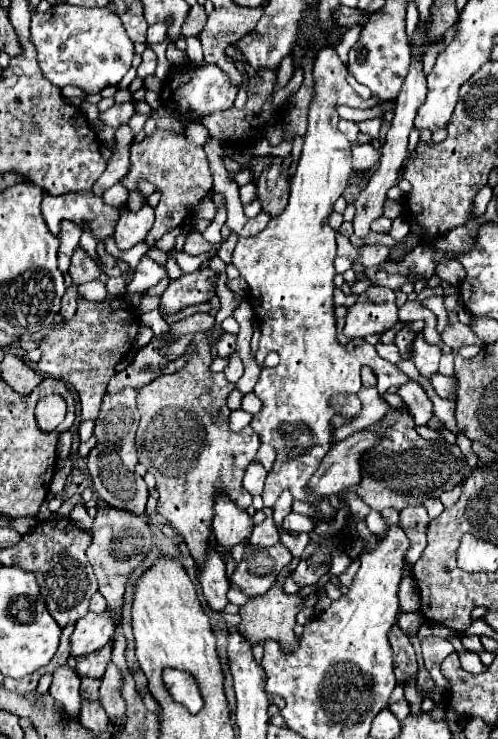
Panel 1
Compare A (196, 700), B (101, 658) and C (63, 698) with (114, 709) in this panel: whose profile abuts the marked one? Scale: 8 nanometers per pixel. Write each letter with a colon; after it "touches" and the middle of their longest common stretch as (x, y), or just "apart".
A: apart
B: touches (105, 670)
C: apart

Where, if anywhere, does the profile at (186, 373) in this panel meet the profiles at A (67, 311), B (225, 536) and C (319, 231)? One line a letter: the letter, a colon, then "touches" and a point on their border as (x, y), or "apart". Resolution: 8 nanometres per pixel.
A: apart
B: touches (214, 505)
C: touches (256, 433)

